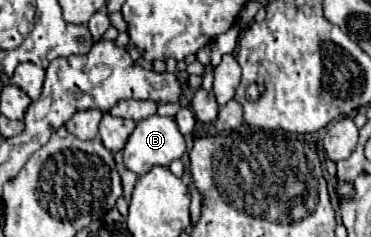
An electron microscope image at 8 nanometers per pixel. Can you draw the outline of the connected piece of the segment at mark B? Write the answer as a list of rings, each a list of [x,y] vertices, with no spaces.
[[[154,114],[154,116],[148,116],[144,120],[140,120],[134,128],[134,132],[130,134],[122,154],[124,154],[124,164],[128,170],[136,172],[138,176],[146,174],[152,166],[164,166],[168,168],[172,160],[176,158],[182,158],[182,154],[186,152],[186,142],[184,142],[184,136],[180,134],[178,130],[178,124],[174,118],[168,118],[168,116],[160,116],[160,114]]]

